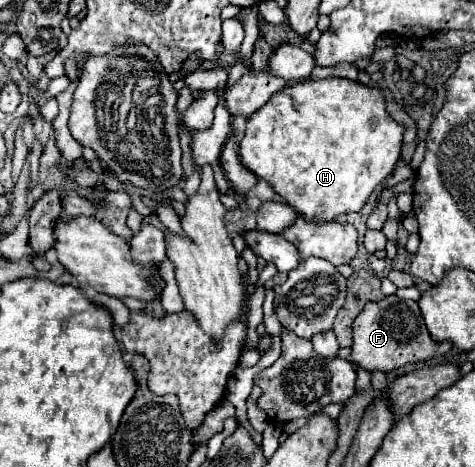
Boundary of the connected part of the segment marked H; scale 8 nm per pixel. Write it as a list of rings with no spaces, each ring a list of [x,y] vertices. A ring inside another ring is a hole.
[[[348,78],[306,80],[286,84],[248,120],[246,134],[240,142],[240,160],[248,170],[270,182],[292,208],[306,220],[324,222],[338,214],[358,212],[370,194],[392,174],[400,152],[406,126],[396,122],[386,110],[386,96],[376,86],[364,86]]]

